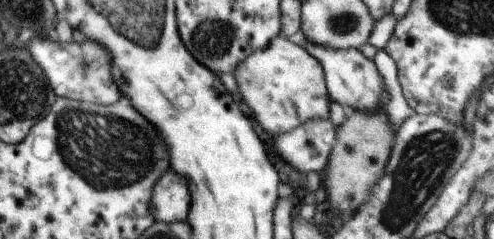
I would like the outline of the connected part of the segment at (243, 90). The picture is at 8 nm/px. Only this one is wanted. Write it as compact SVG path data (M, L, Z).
M283 35L275 37L263 50L256 50L240 62L233 76L243 102L252 112L251 116L257 120L265 132L271 132L274 138L314 119L330 120L332 99L326 87L325 73L321 63L305 48L288 41Z

